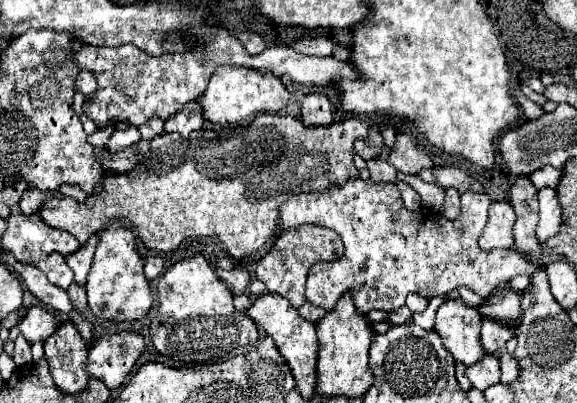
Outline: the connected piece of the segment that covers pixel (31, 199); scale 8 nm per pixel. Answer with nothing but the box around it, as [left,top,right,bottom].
[20,188,60,214]

